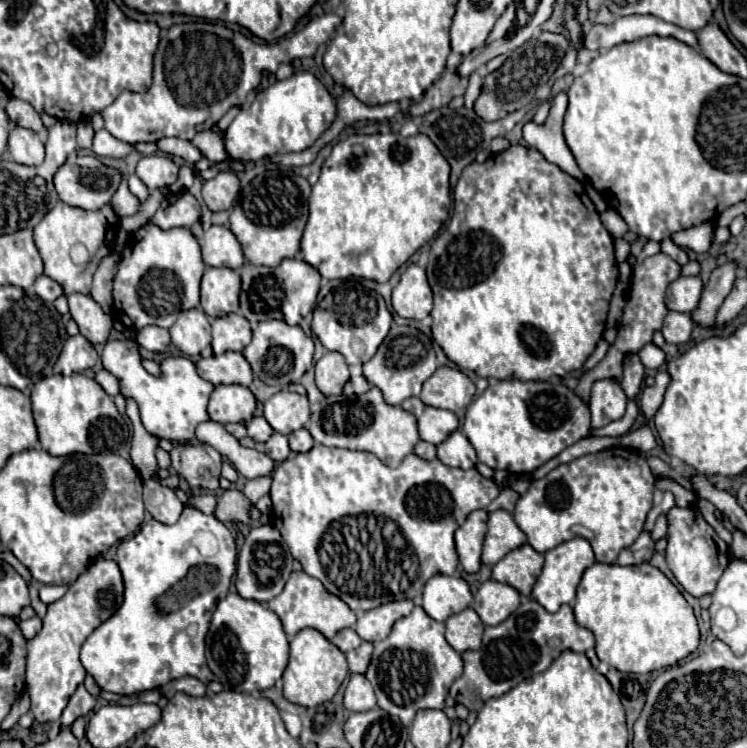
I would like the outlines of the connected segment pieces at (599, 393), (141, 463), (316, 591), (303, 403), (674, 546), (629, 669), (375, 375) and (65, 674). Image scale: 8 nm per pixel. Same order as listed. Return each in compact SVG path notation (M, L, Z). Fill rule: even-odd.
M615 380L595 382L591 390L591 426L601 428L613 420L619 420L625 414L627 398L623 396L621 386Z
M127 400L127 416L131 418L133 424L133 446L131 446L131 462L139 470L141 478L153 478L157 470L157 460L155 460L155 450L159 440L149 434L139 418L139 408L133 400Z
M293 572L291 578L287 580L283 592L279 596L275 596L275 600L271 600L267 606L269 606L269 610L273 610L279 616L279 620L283 622L285 634L289 638L293 638L303 628L315 628L327 640L333 640L333 636L339 630L351 628L357 620L355 612L351 608L347 608L347 604L343 604L343 600L339 600L337 596L331 596L331 592L327 592L319 580L315 580L313 576L309 576L305 572Z
M287 390L277 392L265 402L265 420L275 432L289 436L291 432L303 428L305 422L309 420L307 396Z
M697 506L689 508L673 508L667 512L669 520L669 544L667 544L667 564L677 578L677 582L695 598L701 598L705 594L713 594L717 580L725 572L729 564L729 546L715 534L715 530L703 520Z
M601 564L589 566L579 582L577 600L573 606L575 620L595 634L595 650L601 662L607 662L619 672L627 674L649 674L653 670L675 666L679 660L687 658L699 646L699 626L693 608L687 604L677 586L651 564L621 566L621 564Z
M397 324L391 326L377 354L369 362L363 364L363 376L369 380L369 384L377 386L383 392L385 402L391 406L397 406L411 396L419 396L421 384L427 378L431 378L435 370L437 370L437 358L435 358L431 340L415 328L405 328Z
M99 558L93 562L65 596L49 604L41 632L27 642L27 682L25 690L31 696L31 714L37 722L57 720L69 702L69 696L85 680L87 672L79 660L79 650L87 636L107 620L123 600L121 570L113 560Z

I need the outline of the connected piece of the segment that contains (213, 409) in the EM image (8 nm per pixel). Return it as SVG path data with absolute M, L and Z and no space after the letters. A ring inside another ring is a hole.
M215 386L209 406L209 418L219 424L249 422L255 412L255 396L247 386Z

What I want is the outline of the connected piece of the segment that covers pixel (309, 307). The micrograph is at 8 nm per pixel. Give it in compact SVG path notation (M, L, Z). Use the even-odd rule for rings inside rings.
M285 258L275 268L245 264L241 268L241 282L241 300L247 302L251 312L261 318L279 318L287 324L299 324L315 308L321 276L305 260Z

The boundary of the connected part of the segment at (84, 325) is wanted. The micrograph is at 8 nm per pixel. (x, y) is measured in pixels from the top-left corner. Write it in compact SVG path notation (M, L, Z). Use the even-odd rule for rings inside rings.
M75 292L69 294L67 300L69 312L79 324L81 334L87 336L87 340L91 340L93 344L105 344L109 338L113 316L103 316L103 310L99 308L99 304L95 304L95 300L91 300L91 296Z

